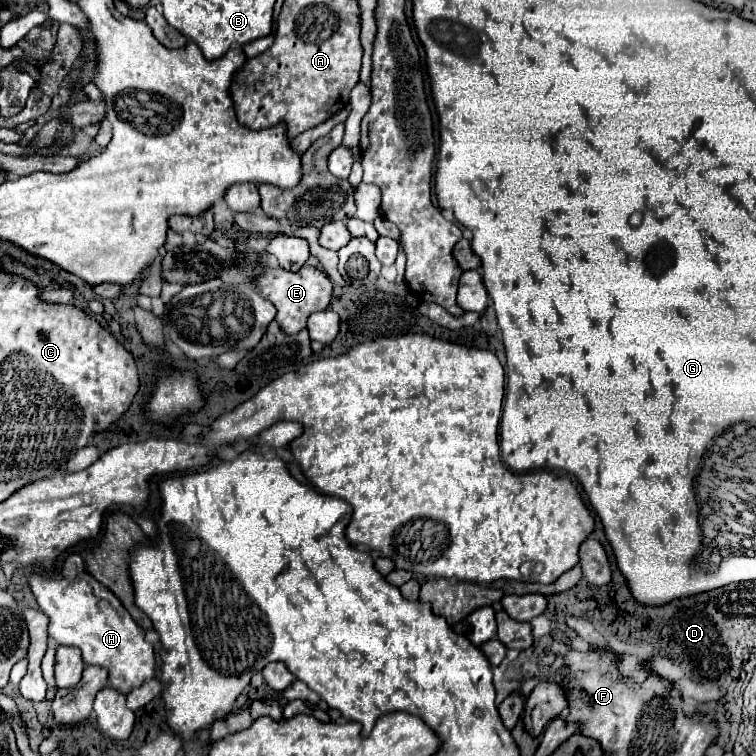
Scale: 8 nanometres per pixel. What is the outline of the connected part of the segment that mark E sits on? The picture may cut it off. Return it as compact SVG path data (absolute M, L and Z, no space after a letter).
M304 265L298 273L290 273L286 269L266 269L266 273L256 279L256 289L278 309L276 321L286 329L286 333L298 333L298 329L304 329L306 317L314 311L326 309L332 297L332 281L310 265Z

